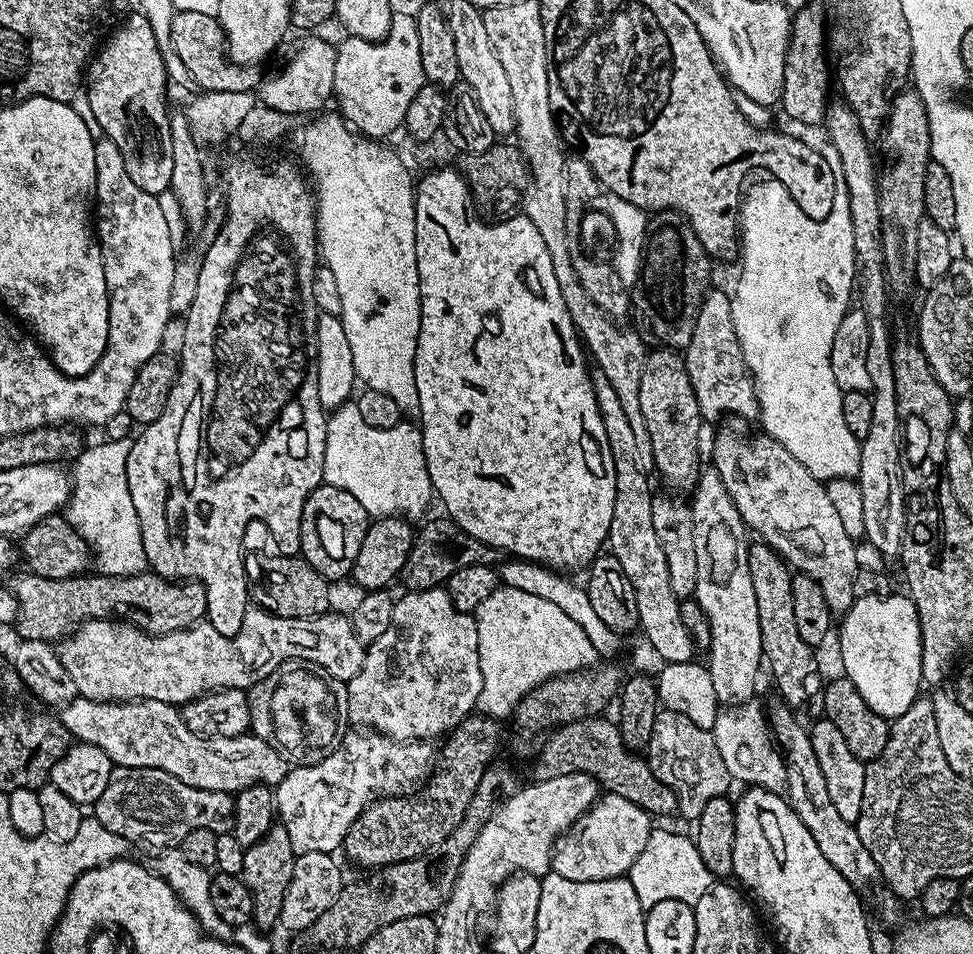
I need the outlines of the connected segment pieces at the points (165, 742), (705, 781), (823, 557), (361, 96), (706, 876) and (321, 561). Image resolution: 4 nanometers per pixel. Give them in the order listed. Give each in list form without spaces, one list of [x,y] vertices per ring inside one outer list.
[[[71,700],[59,713],[58,719],[77,741],[93,744],[100,750],[106,750],[113,765],[122,768],[160,768],[166,774],[174,774],[188,786],[198,786],[198,790],[218,790],[237,793],[243,788],[255,784],[275,786],[286,778],[290,771],[285,757],[276,748],[272,748],[262,738],[245,734],[238,738],[214,738],[192,733],[181,716],[181,709],[175,704],[154,702],[153,700]]]
[[[660,710],[654,722],[653,736],[646,749],[648,765],[670,790],[674,790],[679,815],[697,818],[708,802],[725,795],[733,783],[711,731],[696,726],[686,714]]]
[[[732,418],[719,425],[720,433],[716,436],[716,445],[712,448],[711,463],[718,470],[722,482],[726,482],[726,490],[730,498],[734,498],[734,506],[738,506],[738,514],[742,514],[744,523],[753,533],[756,532],[761,541],[769,544],[775,552],[780,553],[785,561],[797,573],[814,578],[818,586],[822,586],[822,594],[826,594],[826,602],[832,607],[833,613],[843,614],[850,610],[852,601],[857,594],[854,590],[854,578],[858,561],[856,561],[856,548],[854,538],[846,534],[846,526],[842,526],[840,512],[834,508],[834,502],[830,502],[825,481],[814,478],[786,446],[777,442],[771,434],[759,434],[760,436],[747,436],[740,432],[744,428],[745,421],[740,418]]]
[[[400,15],[392,17],[392,27],[388,35],[379,41],[363,40],[361,44],[351,44],[343,39],[336,49],[334,66],[333,95],[339,102],[339,111],[348,122],[367,137],[380,140],[396,128],[403,125],[405,114],[410,102],[416,96],[416,92],[426,83],[426,77],[422,70],[421,51],[418,47],[418,30],[416,27],[408,27],[402,23]]]
[[[660,826],[653,829],[646,846],[633,862],[628,879],[646,910],[668,900],[685,901],[694,906],[714,882],[713,874],[704,864],[695,841],[689,835],[686,837]]]
[[[318,485],[306,498],[302,510],[302,558],[329,581],[335,582],[339,576],[347,577],[352,571],[354,558],[358,558],[358,550],[362,550],[362,538],[366,538],[369,523],[368,511],[354,494],[338,486]]]

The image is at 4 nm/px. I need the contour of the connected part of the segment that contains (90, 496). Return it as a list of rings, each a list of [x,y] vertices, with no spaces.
[[[108,440],[105,444],[85,447],[71,465],[72,495],[68,497],[66,515],[70,526],[88,544],[94,557],[94,568],[101,576],[133,576],[148,568],[146,550],[142,546],[142,530],[138,522],[138,510],[130,498],[130,486],[126,478],[126,458],[132,449],[132,440]]]

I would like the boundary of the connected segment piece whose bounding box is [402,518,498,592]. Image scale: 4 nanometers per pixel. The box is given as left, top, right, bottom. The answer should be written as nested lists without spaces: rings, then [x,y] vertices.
[[[443,518],[444,520],[432,520],[429,524],[424,524],[416,532],[416,542],[412,546],[412,552],[406,558],[402,581],[404,588],[413,592],[421,592],[427,588],[438,588],[447,585],[450,574],[462,566],[471,564],[491,564],[497,563],[497,549],[491,544],[483,544],[480,540],[475,540],[464,528],[461,528],[455,520]]]

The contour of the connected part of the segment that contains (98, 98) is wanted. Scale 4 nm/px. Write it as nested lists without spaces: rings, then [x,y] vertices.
[[[143,13],[134,14],[111,34],[104,49],[103,44],[99,49],[86,84],[86,95],[91,119],[100,123],[104,131],[101,133],[114,141],[124,155],[130,178],[134,178],[142,190],[160,196],[171,189],[174,174],[168,72],[164,69],[164,56],[160,53],[153,23]]]

